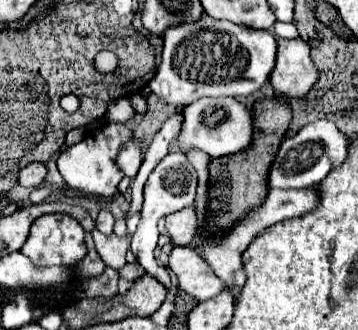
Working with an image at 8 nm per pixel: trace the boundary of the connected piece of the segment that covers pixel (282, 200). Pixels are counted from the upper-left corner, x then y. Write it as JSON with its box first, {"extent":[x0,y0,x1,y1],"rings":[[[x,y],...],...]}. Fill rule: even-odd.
{"extent":[196,187,320,289],"rings":[[[312,187],[312,189],[270,189],[268,191],[268,197],[266,197],[266,203],[260,207],[260,209],[254,209],[248,217],[244,217],[242,221],[238,221],[230,233],[226,233],[224,237],[220,239],[204,239],[204,235],[196,237],[198,239],[198,249],[200,253],[206,257],[206,261],[212,265],[212,269],[216,271],[216,275],[230,287],[234,289],[232,285],[232,273],[236,269],[242,269],[242,253],[246,251],[246,247],[252,243],[252,239],[256,235],[260,235],[264,229],[272,227],[274,223],[280,223],[284,219],[292,219],[292,217],[300,217],[312,209],[316,209],[316,203],[320,201],[320,195],[318,195],[318,187]]]}

